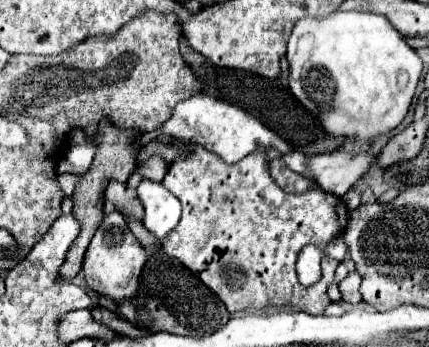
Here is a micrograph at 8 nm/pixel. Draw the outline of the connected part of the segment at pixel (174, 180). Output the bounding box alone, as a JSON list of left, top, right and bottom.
[161,138,349,314]

